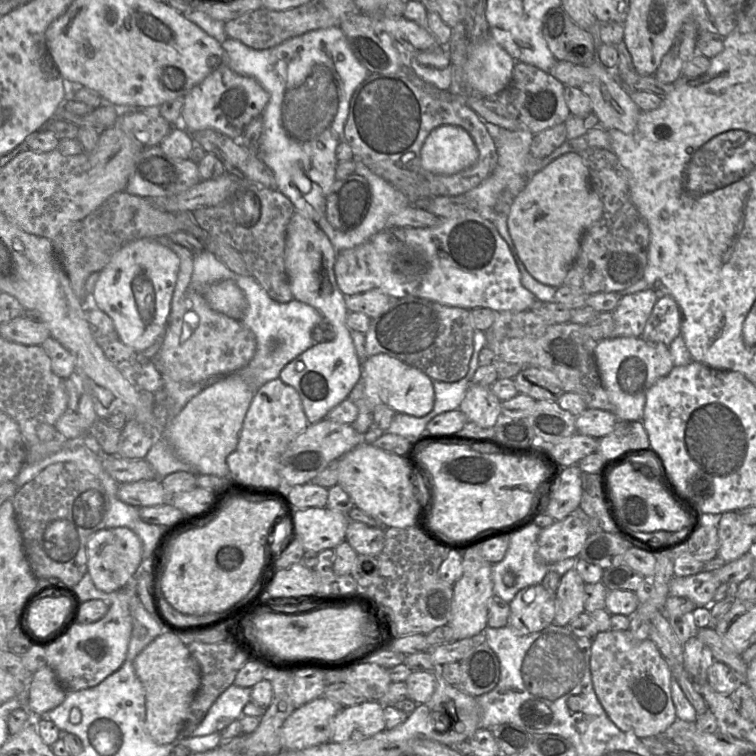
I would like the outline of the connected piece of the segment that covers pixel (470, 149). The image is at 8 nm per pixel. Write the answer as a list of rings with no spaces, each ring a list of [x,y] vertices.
[[[457,125],[434,129],[421,149],[421,165],[435,174],[451,175],[472,166],[479,152],[470,134]]]

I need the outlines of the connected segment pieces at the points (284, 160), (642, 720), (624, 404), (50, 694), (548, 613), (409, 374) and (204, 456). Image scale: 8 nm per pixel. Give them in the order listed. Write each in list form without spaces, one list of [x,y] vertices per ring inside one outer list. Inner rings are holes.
[[[334,26],[334,27],[329,27],[325,29],[313,30],[305,34],[302,34],[300,36],[293,37],[275,47],[265,49],[265,50],[252,49],[244,45],[238,40],[234,40],[230,38],[227,38],[223,43],[221,43],[221,47],[223,48],[223,50],[226,52],[228,56],[228,67],[233,72],[242,76],[248,76],[248,77],[255,79],[269,94],[269,101],[261,114],[261,117],[263,119],[263,130],[262,130],[259,140],[257,141],[257,157],[261,159],[273,171],[274,177],[275,177],[275,188],[290,199],[293,206],[295,207],[295,211],[313,220],[325,232],[325,234],[328,236],[331,244],[333,245],[333,247],[335,248],[337,252],[341,250],[345,250],[345,249],[353,248],[355,246],[358,246],[367,242],[372,237],[374,237],[377,233],[379,233],[380,231],[388,227],[388,218],[393,213],[411,205],[411,201],[408,199],[408,197],[404,193],[402,193],[392,184],[384,180],[382,177],[376,175],[361,160],[357,158],[353,158],[356,161],[355,174],[363,176],[370,185],[371,193],[372,193],[372,201],[371,201],[370,208],[365,218],[363,219],[363,221],[357,227],[349,231],[340,231],[338,229],[335,229],[327,220],[326,199],[332,188],[332,185],[336,181],[335,171],[336,171],[336,166],[339,162],[336,158],[336,148],[340,143],[345,142],[344,127],[348,118],[348,114],[349,114],[350,100],[357,86],[361,84],[371,74],[371,72],[364,65],[362,65],[359,62],[359,60],[355,57],[355,55],[353,54],[352,50],[349,47],[348,41],[340,27]]]
[[[628,630],[598,632],[592,640],[590,670],[601,705],[622,731],[640,739],[663,735],[677,719],[671,693],[671,667],[651,639],[636,642]]]
[[[609,337],[598,341],[594,356],[602,384],[619,421],[642,421],[648,389],[674,367],[669,346],[641,337]]]
[[[43,667],[31,674],[27,685],[27,706],[33,715],[46,715],[59,706],[65,696],[66,691],[50,667]]]
[[[541,583],[520,590],[509,604],[509,626],[518,635],[538,632],[554,623],[556,614],[556,593],[547,590]]]
[[[376,354],[373,356],[368,356],[368,358],[362,363],[361,377],[363,379],[364,391],[365,391],[365,397],[367,400],[367,404],[372,409],[372,419],[373,419],[373,408],[378,405],[382,405],[382,404],[389,406],[390,408],[395,410],[397,413],[404,413],[404,414],[414,416],[414,417],[423,417],[427,415],[428,413],[430,413],[434,407],[435,391],[434,391],[432,379],[428,377],[425,373],[423,373],[421,370],[411,365],[406,364],[397,358],[391,357],[387,354]]]
[[[238,373],[218,381],[194,396],[175,417],[163,427],[163,437],[179,457],[198,474],[230,476],[227,457],[236,449],[244,418],[258,389]]]

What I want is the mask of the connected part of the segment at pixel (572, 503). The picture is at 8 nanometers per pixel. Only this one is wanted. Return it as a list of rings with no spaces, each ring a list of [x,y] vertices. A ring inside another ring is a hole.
[[[577,465],[560,468],[543,498],[540,512],[563,520],[580,507],[582,471]]]

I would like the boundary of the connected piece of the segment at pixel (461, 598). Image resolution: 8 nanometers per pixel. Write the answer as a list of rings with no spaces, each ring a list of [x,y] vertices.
[[[479,545],[463,551],[462,575],[453,585],[452,616],[448,623],[457,640],[479,634],[488,626],[488,602],[494,595],[492,566],[493,564],[480,554]]]

